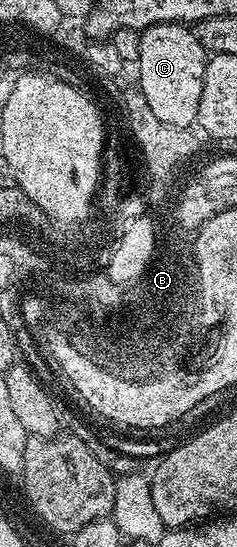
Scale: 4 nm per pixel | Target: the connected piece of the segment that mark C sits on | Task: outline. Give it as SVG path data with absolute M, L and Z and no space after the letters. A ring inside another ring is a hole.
M181 22L158 23L141 31L139 50L140 56L136 63L138 69L136 86L142 91L144 100L148 100L148 108L152 108L152 113L158 119L164 120L164 124L172 124L181 130L193 127L198 121L200 92L204 92L204 72L208 61L208 51L203 46L202 39L189 25Z

